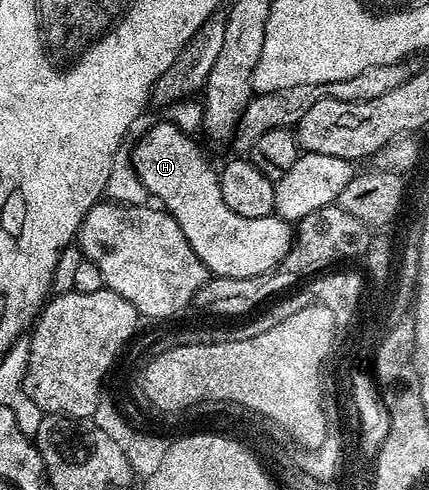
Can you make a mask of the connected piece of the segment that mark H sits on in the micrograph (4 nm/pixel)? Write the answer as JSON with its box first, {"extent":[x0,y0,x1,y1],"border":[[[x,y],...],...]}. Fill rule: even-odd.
{"extent":[132,121,295,281],"border":[[[157,121],[143,138],[132,144],[133,168],[135,173],[139,173],[139,181],[143,181],[146,192],[152,198],[154,195],[158,199],[156,202],[177,222],[179,229],[183,229],[183,237],[187,237],[191,249],[195,249],[199,261],[203,261],[206,272],[223,279],[244,281],[261,279],[276,267],[278,270],[284,264],[285,254],[293,247],[295,231],[290,220],[281,219],[275,213],[248,219],[227,209],[227,201],[223,201],[221,196],[218,172],[209,168],[209,163],[195,140],[197,139],[192,134],[181,132],[175,124]]]}

